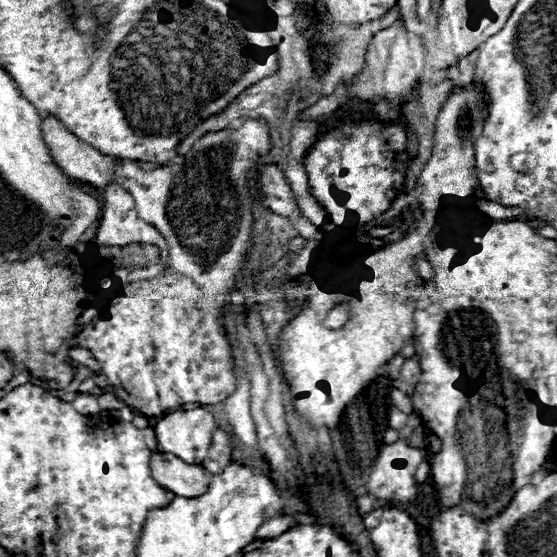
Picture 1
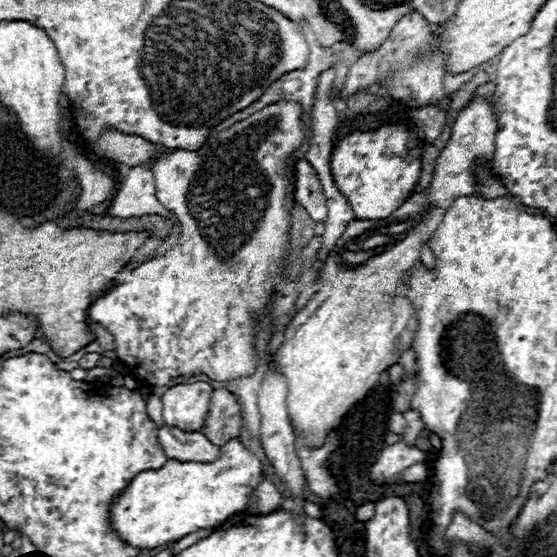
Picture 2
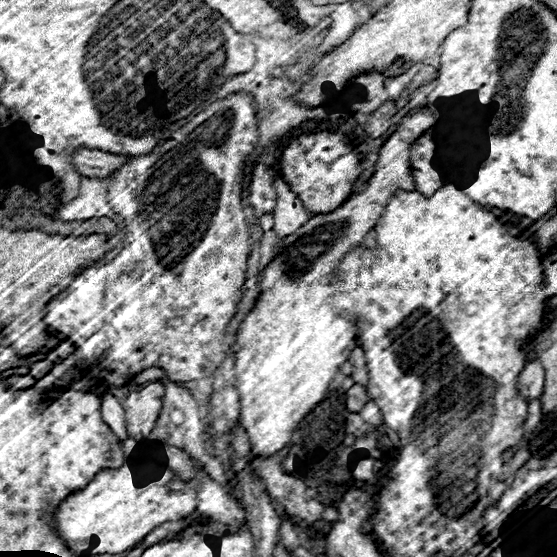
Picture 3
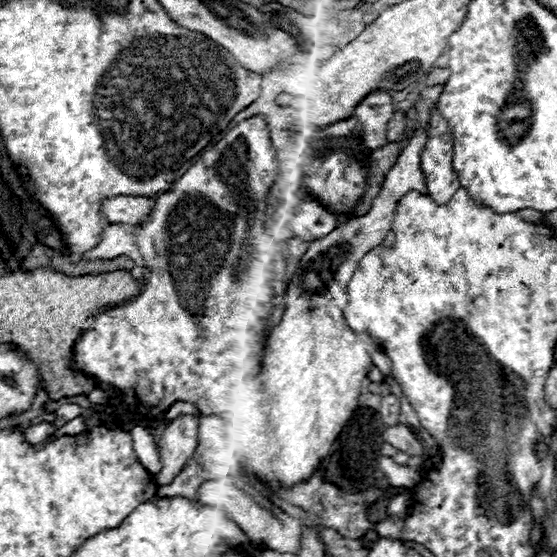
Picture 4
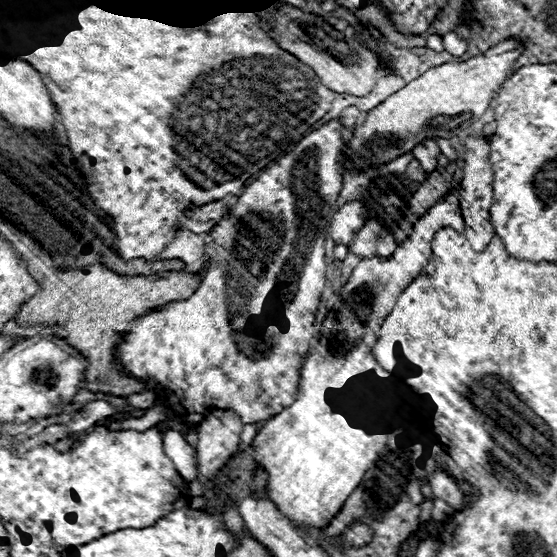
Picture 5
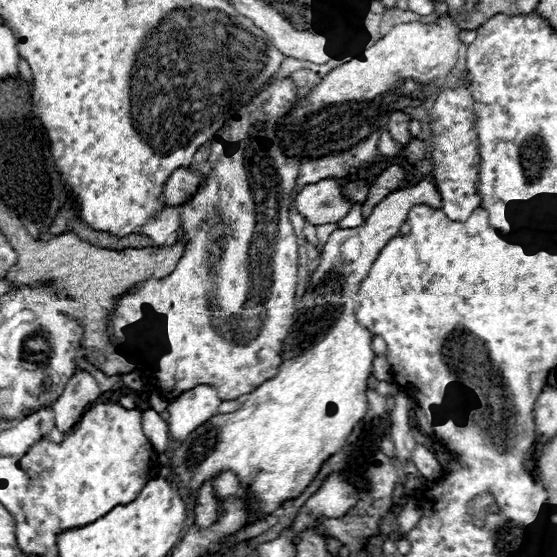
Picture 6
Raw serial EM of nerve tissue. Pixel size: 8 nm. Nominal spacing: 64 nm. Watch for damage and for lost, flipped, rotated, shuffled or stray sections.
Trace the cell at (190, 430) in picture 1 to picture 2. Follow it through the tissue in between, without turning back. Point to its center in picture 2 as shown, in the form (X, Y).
(187, 406)

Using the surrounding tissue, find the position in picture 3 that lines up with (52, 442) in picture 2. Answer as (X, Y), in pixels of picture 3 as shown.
(9, 451)

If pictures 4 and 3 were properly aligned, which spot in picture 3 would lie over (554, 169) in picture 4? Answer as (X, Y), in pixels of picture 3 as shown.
(539, 175)

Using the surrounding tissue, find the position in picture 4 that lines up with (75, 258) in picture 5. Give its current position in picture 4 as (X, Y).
(19, 257)

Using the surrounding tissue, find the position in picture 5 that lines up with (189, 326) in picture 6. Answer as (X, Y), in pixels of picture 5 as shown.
(211, 340)

